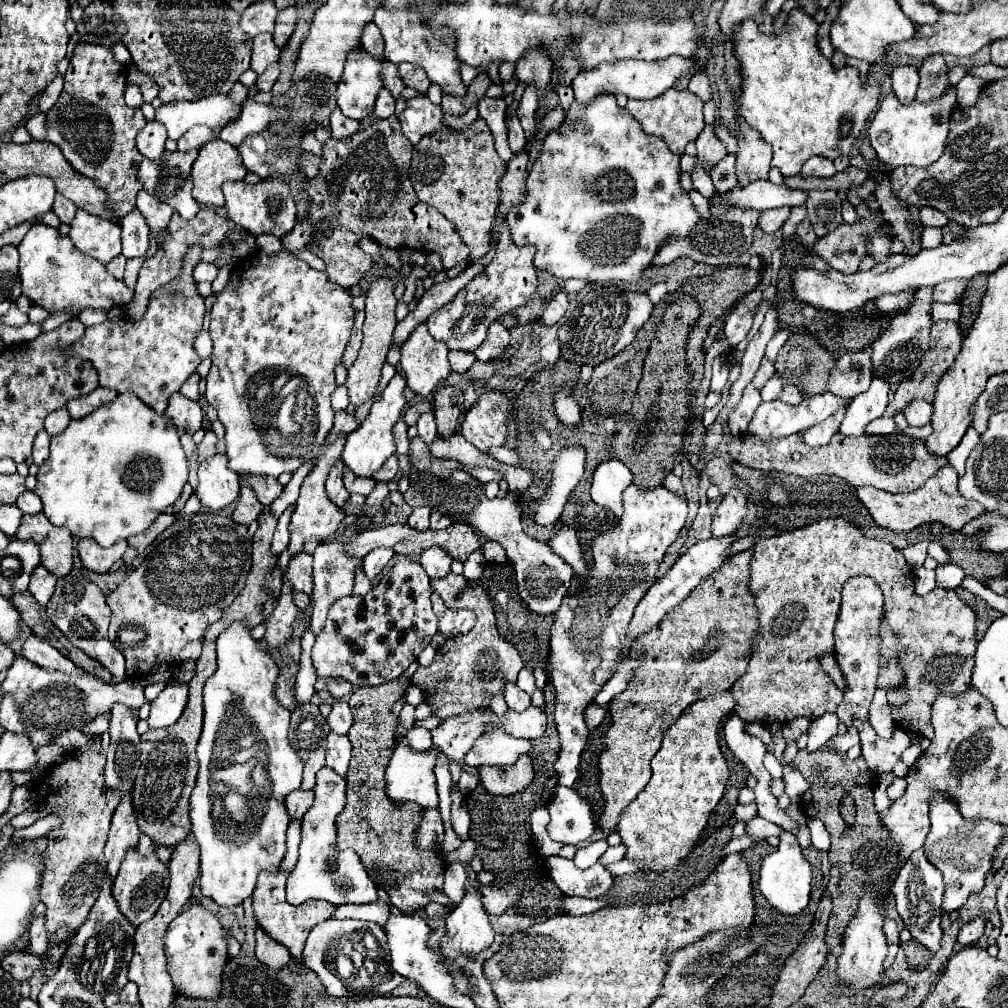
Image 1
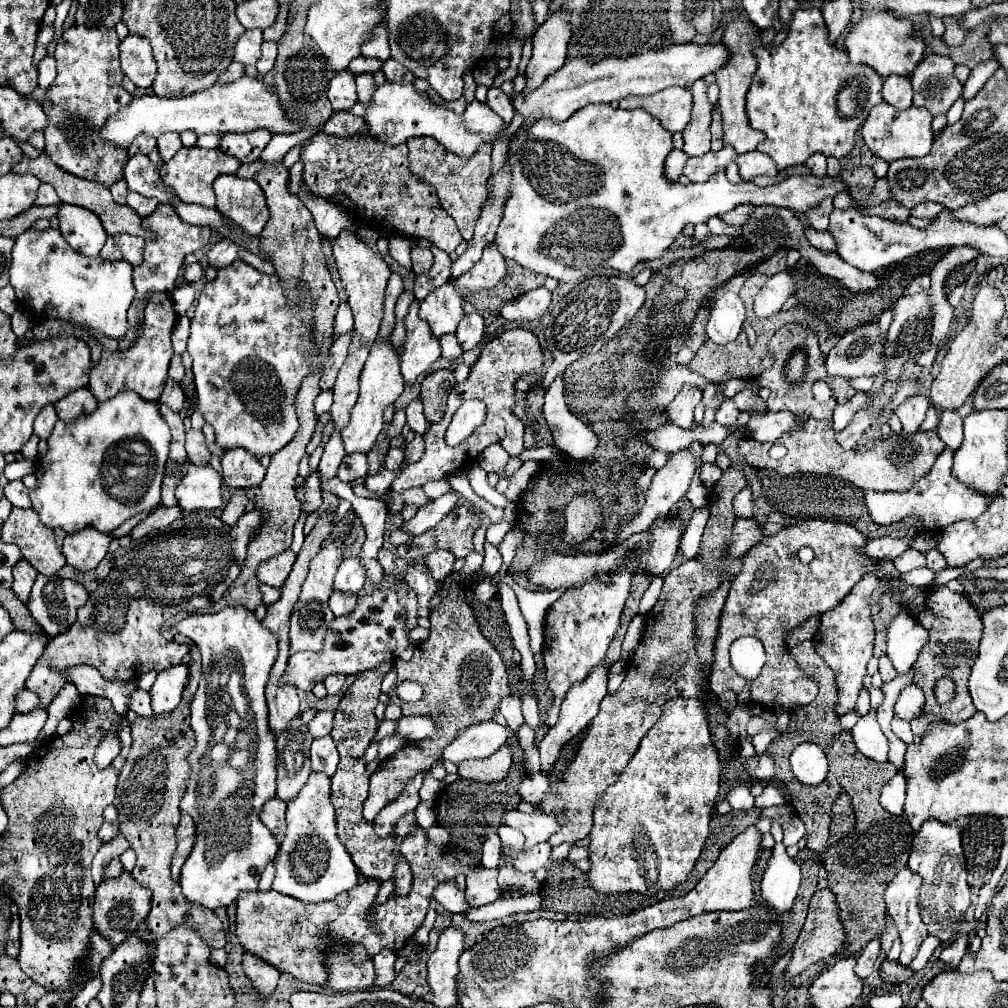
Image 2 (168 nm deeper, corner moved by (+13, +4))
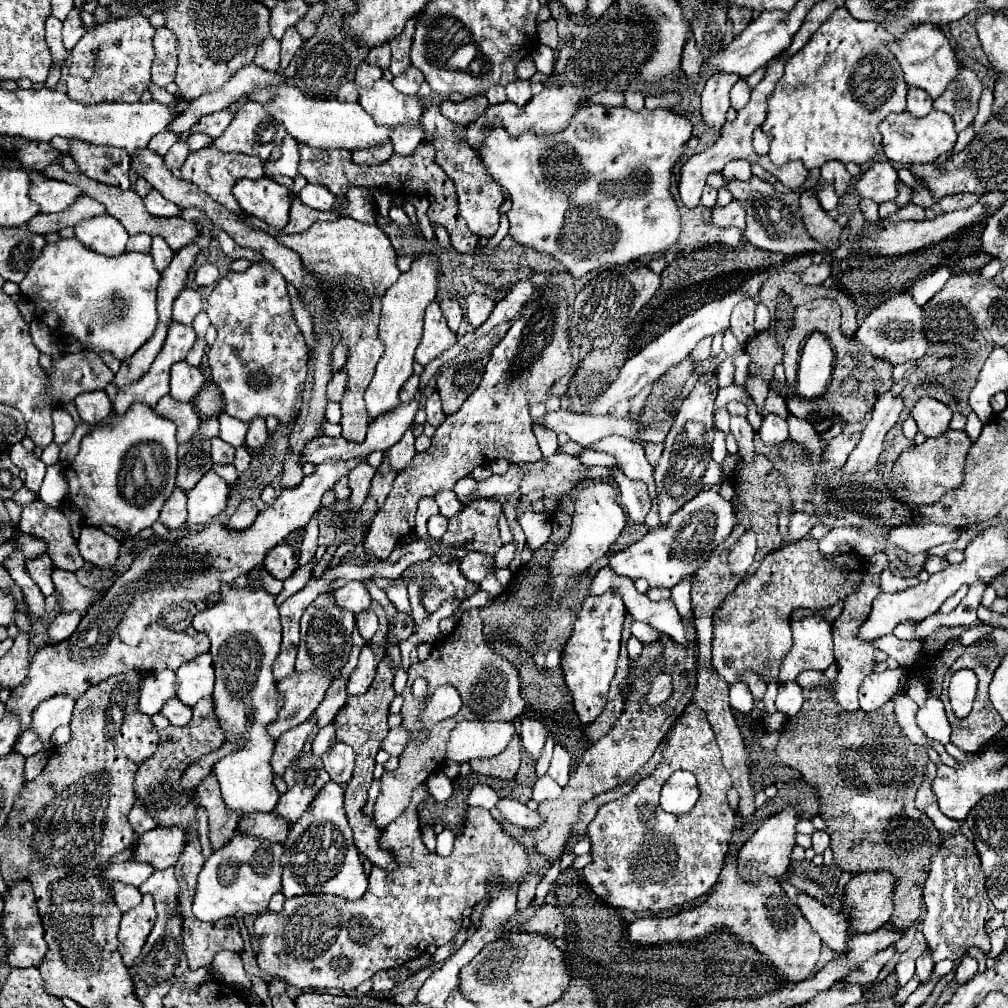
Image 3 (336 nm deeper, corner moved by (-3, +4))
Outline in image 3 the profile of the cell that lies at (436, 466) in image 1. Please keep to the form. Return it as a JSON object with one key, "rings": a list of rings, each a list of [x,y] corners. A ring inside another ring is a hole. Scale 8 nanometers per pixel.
{"rings":[[[536,511],[520,513],[518,523],[526,535],[526,545],[530,551],[538,551],[548,541],[548,537],[552,533],[548,517],[544,513],[536,513]]]}

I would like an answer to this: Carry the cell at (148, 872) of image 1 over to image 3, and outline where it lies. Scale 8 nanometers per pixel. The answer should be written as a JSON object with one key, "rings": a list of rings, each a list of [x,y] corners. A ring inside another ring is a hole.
{"rings":[[[144,895],[140,905],[136,905],[134,909],[122,915],[120,933],[118,933],[118,941],[120,941],[118,951],[126,967],[130,967],[130,963],[140,955],[140,949],[144,947],[144,939],[148,937],[154,919],[156,919],[156,909],[152,895]]]}

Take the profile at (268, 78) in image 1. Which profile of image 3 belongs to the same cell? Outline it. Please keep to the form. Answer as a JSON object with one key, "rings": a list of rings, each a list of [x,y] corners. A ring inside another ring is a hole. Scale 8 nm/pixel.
{"rings":[[[292,27],[292,29],[288,29],[288,31],[284,33],[284,37],[280,39],[280,43],[282,43],[282,61],[280,61],[280,67],[286,69],[288,63],[292,61],[292,57],[294,57],[294,53],[296,53],[298,47],[302,45],[302,37],[300,37],[298,31]]]}

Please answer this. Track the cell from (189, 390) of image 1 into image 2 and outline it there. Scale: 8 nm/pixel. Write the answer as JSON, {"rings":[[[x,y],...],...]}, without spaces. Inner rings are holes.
{"rings":[[[174,355],[172,357],[172,363],[170,363],[170,373],[168,375],[172,375],[172,379],[174,381],[182,381],[182,377],[184,377],[184,365],[182,365],[182,355]]]}

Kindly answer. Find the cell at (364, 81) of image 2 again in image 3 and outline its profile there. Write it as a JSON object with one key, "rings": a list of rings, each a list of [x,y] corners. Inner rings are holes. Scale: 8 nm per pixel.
{"rings":[[[362,63],[356,71],[356,85],[360,87],[372,87],[378,79],[382,79],[382,69]]]}

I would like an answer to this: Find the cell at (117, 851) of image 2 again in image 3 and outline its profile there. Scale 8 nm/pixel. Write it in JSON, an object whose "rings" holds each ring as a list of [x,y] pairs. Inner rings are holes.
{"rings":[[[136,801],[136,805],[130,811],[130,825],[132,825],[132,829],[134,829],[134,833],[138,837],[144,835],[146,831],[152,831],[156,827],[154,819],[150,819],[150,815],[146,815],[146,811],[142,809],[142,805],[138,801]]]}

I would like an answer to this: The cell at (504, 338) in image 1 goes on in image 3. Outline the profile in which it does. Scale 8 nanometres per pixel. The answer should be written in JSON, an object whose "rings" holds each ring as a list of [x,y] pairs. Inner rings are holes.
{"rings":[[[476,293],[468,295],[466,301],[468,301],[468,319],[470,319],[470,325],[474,329],[482,327],[486,323],[486,319],[490,317],[492,309],[494,309],[494,301],[488,299],[486,295],[476,295]]]}

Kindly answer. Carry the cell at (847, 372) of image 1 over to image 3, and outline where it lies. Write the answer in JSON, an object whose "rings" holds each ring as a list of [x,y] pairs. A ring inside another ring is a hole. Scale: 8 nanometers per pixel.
{"rings":[[[908,293],[896,295],[894,299],[876,307],[864,319],[862,327],[856,331],[856,343],[860,343],[872,357],[880,357],[894,367],[902,365],[906,361],[916,361],[916,359],[924,357],[928,343],[924,339],[922,307],[916,307],[916,303],[912,303],[912,297]]]}

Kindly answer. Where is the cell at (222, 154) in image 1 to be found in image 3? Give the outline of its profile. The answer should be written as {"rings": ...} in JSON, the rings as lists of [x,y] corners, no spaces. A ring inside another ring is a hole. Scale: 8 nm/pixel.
{"rings":[[[206,147],[206,149],[200,149],[200,151],[194,151],[188,155],[188,159],[184,161],[184,165],[180,167],[180,173],[186,181],[192,181],[200,187],[200,191],[208,193],[214,201],[218,201],[220,205],[224,205],[228,211],[234,211],[238,213],[240,207],[232,195],[232,185],[242,179],[242,177],[248,177],[248,179],[260,179],[264,177],[264,165],[268,161],[264,159],[258,159],[258,157],[252,157],[252,155],[244,155],[244,153],[222,153],[218,151],[216,147]]]}

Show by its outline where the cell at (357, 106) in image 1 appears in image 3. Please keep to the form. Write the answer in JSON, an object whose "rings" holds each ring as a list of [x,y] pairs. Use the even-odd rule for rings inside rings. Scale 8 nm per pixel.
{"rings":[[[346,83],[344,87],[340,87],[340,93],[336,95],[340,101],[358,101],[358,91],[354,83]]]}

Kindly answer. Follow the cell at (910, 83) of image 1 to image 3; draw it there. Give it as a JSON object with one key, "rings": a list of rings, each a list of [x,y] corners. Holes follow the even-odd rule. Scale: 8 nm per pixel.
{"rings":[[[908,87],[908,111],[914,117],[924,117],[932,111],[932,97],[920,87]]]}

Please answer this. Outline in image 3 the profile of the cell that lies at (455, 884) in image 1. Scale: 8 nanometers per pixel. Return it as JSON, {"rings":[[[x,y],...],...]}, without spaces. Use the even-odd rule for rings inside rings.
{"rings":[[[502,799],[498,801],[496,805],[504,817],[514,823],[514,825],[520,825],[520,827],[530,827],[530,829],[536,829],[544,823],[544,817],[538,815],[538,811],[530,811],[526,805],[522,805],[520,801],[514,801],[514,799]]]}

